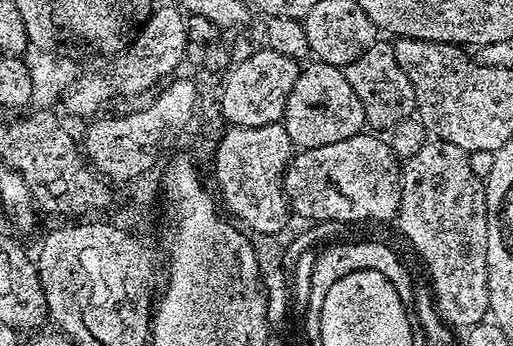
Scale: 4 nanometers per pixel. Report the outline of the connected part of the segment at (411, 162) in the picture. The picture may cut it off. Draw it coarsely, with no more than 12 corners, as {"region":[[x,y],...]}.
{"region":[[469,151],[403,159],[395,221],[452,328],[489,317],[486,192]]}

